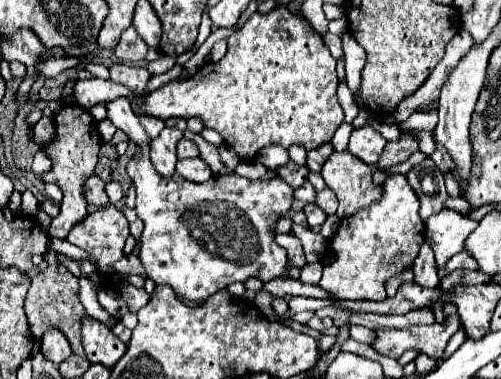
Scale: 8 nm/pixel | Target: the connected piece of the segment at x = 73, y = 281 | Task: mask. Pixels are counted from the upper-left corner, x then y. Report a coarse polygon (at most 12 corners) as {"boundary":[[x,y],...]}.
{"boundary":[[65,266],[33,276],[25,298],[35,340],[63,330],[85,358],[79,324],[85,308]]}

